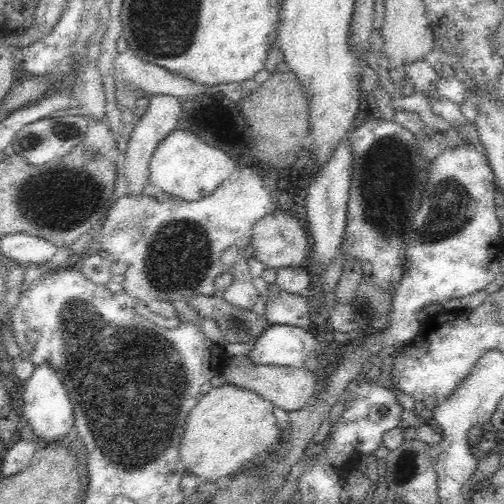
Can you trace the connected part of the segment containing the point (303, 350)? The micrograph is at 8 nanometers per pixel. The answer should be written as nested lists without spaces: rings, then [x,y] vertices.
[[[271,325],[262,332],[246,358],[256,364],[274,364],[304,368],[307,354],[314,353],[318,343],[310,332],[298,326]]]

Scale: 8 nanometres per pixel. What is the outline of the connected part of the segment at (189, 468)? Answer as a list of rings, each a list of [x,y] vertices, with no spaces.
[[[234,384],[212,387],[188,414],[180,441],[179,462],[186,472],[201,476],[205,485],[211,487],[240,472],[272,453],[283,440],[284,432],[274,418],[273,407],[258,394]]]

